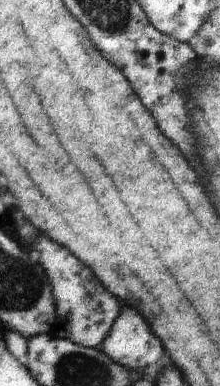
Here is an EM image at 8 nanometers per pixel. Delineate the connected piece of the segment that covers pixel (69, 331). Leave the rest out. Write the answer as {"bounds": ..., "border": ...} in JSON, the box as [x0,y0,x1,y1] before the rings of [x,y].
{"bounds":[25,233,120,349],"border":[[[39,233],[33,243],[25,244],[25,247],[39,253],[37,263],[44,269],[51,286],[56,317],[51,333],[84,348],[97,349],[120,312],[120,301],[99,285],[87,265],[75,259],[65,247],[49,241],[45,235]]]}

